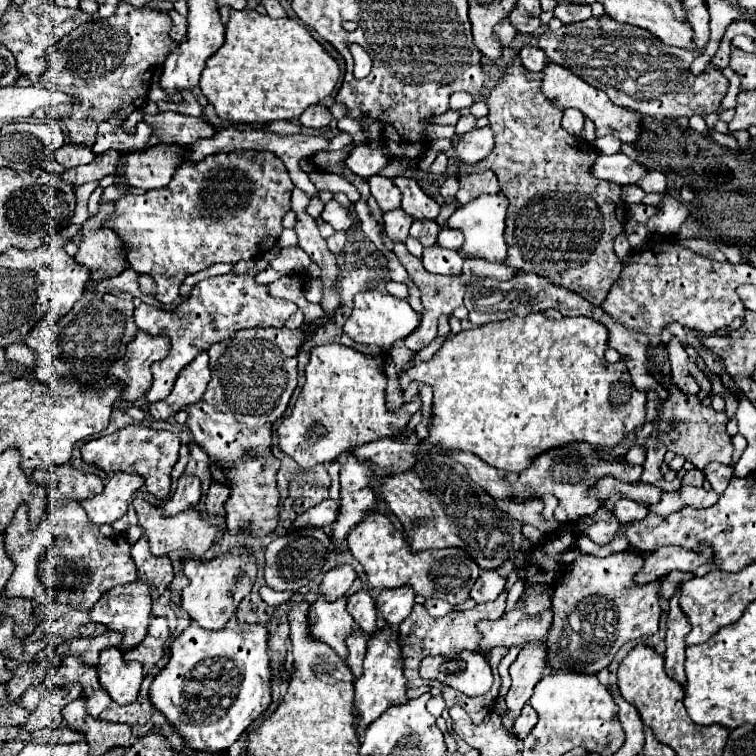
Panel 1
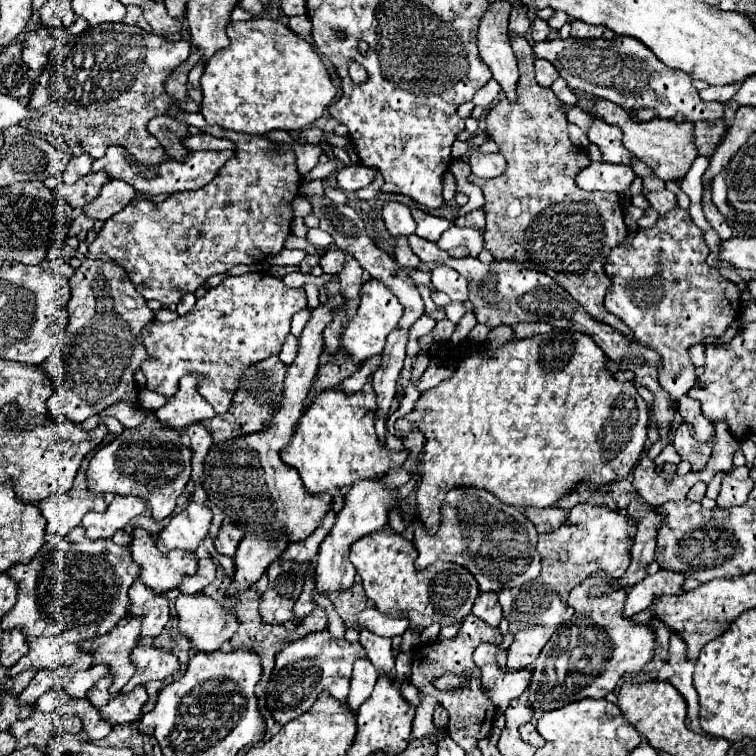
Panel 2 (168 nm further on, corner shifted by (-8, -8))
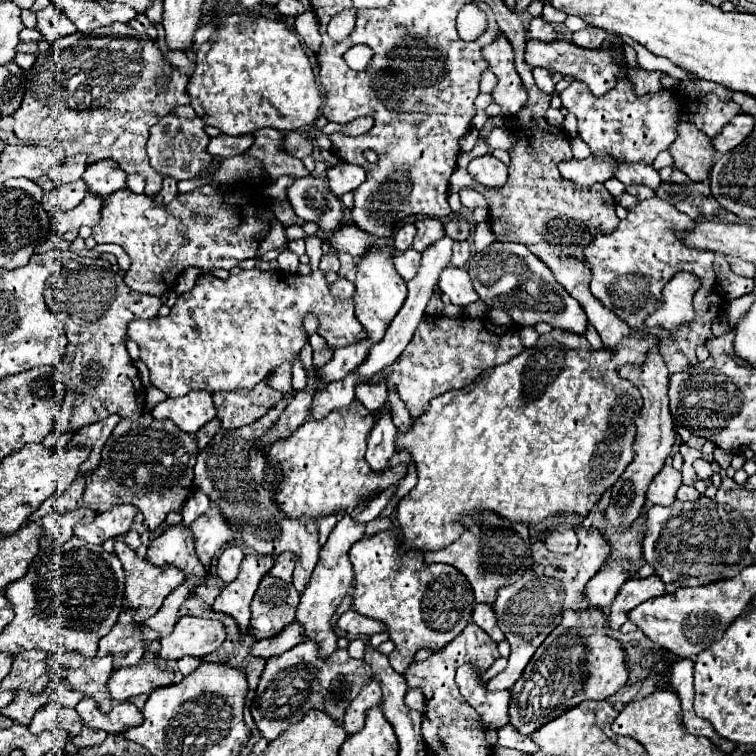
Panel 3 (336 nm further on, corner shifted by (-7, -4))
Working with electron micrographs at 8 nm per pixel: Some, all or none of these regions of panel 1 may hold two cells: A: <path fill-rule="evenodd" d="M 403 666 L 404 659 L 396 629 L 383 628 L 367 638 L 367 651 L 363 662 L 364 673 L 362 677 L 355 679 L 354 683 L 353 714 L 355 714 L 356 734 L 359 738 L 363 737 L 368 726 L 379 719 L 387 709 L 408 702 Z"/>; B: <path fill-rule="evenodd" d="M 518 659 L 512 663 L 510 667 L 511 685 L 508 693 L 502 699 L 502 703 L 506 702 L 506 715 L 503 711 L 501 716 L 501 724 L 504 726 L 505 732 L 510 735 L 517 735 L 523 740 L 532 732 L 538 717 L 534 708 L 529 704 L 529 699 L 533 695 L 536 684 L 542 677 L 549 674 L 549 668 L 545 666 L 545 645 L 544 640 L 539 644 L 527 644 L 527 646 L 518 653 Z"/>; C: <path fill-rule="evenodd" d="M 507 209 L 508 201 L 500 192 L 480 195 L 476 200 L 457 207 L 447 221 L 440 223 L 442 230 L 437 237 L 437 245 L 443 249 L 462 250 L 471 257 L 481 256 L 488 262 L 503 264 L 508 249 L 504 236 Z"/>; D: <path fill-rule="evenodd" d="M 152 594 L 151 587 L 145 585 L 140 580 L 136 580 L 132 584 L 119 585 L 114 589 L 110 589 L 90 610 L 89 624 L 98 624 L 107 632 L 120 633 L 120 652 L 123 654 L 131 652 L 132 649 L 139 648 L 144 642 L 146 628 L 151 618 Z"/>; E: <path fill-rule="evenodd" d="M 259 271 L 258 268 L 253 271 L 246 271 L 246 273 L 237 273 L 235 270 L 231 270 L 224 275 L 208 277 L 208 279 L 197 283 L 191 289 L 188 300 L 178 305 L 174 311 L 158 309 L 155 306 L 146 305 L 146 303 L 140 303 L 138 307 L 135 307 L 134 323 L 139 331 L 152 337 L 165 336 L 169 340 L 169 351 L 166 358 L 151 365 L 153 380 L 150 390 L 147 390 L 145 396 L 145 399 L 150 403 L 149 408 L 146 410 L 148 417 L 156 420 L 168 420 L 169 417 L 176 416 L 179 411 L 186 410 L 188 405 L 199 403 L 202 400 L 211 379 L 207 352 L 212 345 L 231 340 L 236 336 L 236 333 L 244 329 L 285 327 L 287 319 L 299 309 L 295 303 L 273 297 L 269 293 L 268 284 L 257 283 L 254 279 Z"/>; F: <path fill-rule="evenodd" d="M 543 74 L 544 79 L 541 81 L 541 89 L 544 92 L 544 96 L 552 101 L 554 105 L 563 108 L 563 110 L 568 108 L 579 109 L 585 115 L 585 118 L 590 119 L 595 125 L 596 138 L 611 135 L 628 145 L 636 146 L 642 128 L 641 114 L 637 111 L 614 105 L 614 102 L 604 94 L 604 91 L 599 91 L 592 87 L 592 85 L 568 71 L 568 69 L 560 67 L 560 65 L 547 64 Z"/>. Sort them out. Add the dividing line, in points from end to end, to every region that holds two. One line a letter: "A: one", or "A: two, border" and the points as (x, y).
A: one
B: two, border (528, 704), (521, 709), (514, 721), (515, 734)
C: two, border (442, 228), (456, 228), (463, 235), (464, 240), (461, 244), (461, 249)
D: one
E: two, border (206, 352), (201, 351), (178, 373), (167, 396), (150, 404)
F: one

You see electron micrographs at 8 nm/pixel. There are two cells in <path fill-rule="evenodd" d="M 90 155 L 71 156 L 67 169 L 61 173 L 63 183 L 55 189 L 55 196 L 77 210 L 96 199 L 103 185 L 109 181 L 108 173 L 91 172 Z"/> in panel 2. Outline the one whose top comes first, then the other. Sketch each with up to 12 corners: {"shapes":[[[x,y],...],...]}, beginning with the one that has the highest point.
{"shapes":[[[86,153],[71,156],[61,173],[63,183],[74,184],[91,173]],[[91,172],[60,183],[55,196],[77,210],[96,199],[108,173]]]}

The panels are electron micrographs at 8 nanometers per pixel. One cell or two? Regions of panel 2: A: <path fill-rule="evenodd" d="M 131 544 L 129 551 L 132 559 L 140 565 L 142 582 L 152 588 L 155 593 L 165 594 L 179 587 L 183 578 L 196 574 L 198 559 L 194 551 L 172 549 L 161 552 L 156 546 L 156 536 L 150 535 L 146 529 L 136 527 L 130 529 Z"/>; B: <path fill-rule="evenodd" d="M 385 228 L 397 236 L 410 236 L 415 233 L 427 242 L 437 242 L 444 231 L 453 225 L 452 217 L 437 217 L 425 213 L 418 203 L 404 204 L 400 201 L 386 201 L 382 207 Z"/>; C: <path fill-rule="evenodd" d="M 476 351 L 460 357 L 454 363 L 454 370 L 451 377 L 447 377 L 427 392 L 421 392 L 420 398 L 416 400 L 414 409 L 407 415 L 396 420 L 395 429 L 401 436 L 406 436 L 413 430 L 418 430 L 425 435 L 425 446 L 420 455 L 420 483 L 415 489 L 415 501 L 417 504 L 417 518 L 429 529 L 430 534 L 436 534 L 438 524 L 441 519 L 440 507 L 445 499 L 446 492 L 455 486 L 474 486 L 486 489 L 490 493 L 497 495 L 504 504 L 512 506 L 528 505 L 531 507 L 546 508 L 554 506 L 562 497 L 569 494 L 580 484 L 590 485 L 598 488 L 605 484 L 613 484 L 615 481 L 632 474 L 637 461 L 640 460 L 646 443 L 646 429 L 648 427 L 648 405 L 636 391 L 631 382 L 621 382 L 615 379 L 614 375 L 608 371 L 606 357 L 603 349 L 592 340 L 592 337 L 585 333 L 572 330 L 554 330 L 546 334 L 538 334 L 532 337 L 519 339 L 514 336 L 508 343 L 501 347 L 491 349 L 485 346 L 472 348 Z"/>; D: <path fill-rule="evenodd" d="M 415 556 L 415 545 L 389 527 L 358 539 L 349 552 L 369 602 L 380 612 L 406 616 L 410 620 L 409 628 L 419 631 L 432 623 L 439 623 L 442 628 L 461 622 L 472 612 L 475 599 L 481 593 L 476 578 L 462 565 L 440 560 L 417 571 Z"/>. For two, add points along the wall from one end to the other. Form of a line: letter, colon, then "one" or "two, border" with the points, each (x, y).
A: one
B: two, border (409, 204), (410, 214), (416, 224), (415, 232)
C: one
D: one

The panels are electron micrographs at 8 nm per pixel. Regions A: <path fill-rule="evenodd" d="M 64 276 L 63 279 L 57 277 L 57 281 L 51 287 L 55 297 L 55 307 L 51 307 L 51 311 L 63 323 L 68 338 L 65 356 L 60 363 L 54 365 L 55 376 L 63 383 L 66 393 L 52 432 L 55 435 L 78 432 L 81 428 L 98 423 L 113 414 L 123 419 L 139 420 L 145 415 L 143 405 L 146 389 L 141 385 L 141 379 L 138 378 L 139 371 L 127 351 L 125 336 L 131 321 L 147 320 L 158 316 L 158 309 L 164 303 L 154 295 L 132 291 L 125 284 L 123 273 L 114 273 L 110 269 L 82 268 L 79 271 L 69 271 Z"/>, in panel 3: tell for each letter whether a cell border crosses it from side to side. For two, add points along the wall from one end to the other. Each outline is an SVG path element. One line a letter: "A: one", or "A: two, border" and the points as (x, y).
A: one

